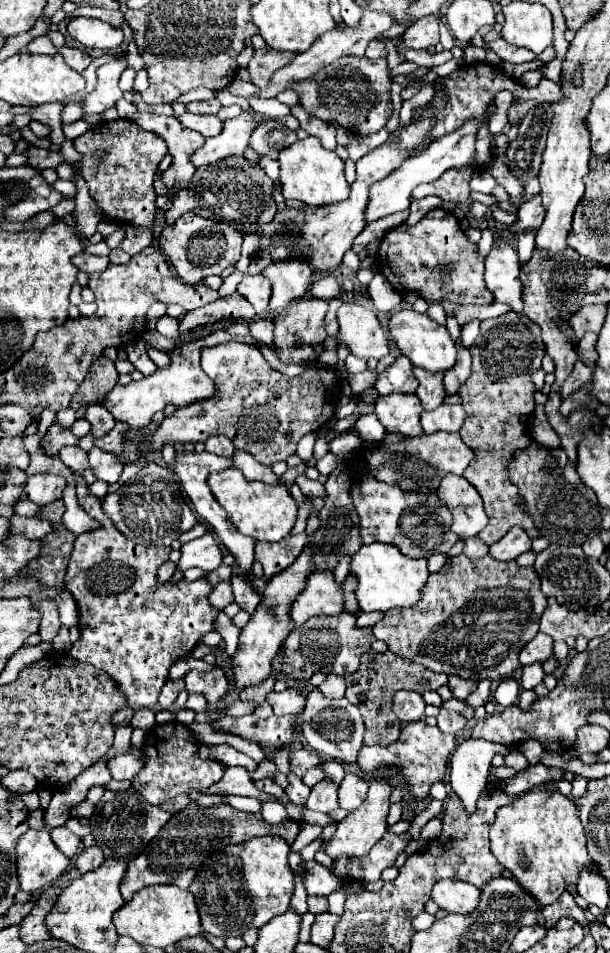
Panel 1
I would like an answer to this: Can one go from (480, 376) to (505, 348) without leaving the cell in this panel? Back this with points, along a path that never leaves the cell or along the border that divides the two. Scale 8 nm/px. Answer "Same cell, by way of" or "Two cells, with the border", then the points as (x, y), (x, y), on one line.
Same cell, by way of (505, 373)

